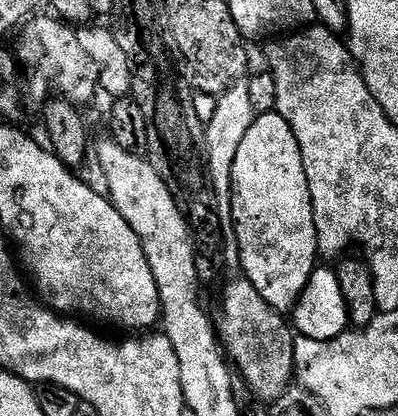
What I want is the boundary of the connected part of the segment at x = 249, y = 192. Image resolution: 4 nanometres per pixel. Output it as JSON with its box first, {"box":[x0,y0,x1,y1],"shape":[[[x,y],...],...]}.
{"box":[232,110,320,313],"shape":[[[275,110],[266,112],[264,114],[257,114],[250,125],[250,130],[247,131],[246,137],[242,137],[242,145],[238,145],[238,153],[234,153],[234,165],[232,166],[232,219],[236,222],[236,229],[234,232],[234,238],[236,243],[240,246],[240,267],[242,270],[243,278],[250,281],[250,285],[254,285],[254,289],[258,289],[258,293],[262,293],[262,301],[266,301],[266,305],[270,305],[278,312],[291,313],[295,309],[296,303],[299,298],[302,297],[303,290],[306,289],[307,282],[310,281],[310,277],[315,269],[318,267],[318,256],[320,250],[318,249],[318,237],[316,236],[316,230],[314,229],[314,205],[310,201],[310,185],[306,181],[306,169],[302,169],[302,149],[298,149],[298,137],[294,137],[294,129],[290,129],[290,125],[283,119],[281,115],[276,114]]]}

